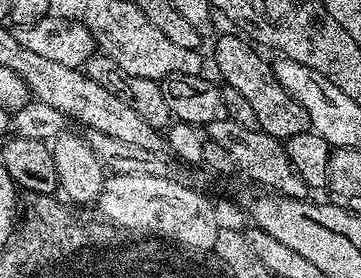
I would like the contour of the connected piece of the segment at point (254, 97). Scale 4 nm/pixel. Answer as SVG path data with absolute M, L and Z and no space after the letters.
M245 35L220 37L214 44L214 64L222 75L221 83L238 91L252 105L258 127L263 132L272 134L272 138L285 142L288 138L296 138L296 134L311 131L308 110L304 110L300 102L293 100L284 86L280 86L271 61L266 61L261 54L263 55Z

